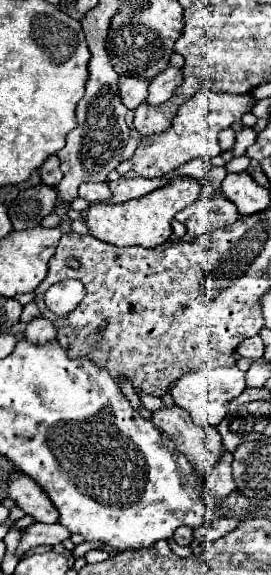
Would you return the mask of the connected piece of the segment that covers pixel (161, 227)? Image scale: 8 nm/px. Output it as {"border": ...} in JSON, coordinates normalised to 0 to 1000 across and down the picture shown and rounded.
{"border":[[[686,304],[642,308],[605,325],[590,325],[561,336],[539,336],[509,346],[435,353],[435,357],[362,353],[362,357],[325,360],[317,391],[354,416],[428,426],[428,430],[480,430],[480,426],[583,430],[590,423],[613,423],[627,416],[627,409],[635,409],[627,388],[635,388],[642,374],[738,346],[738,329],[745,329],[745,322],[708,308],[686,308]]]}

